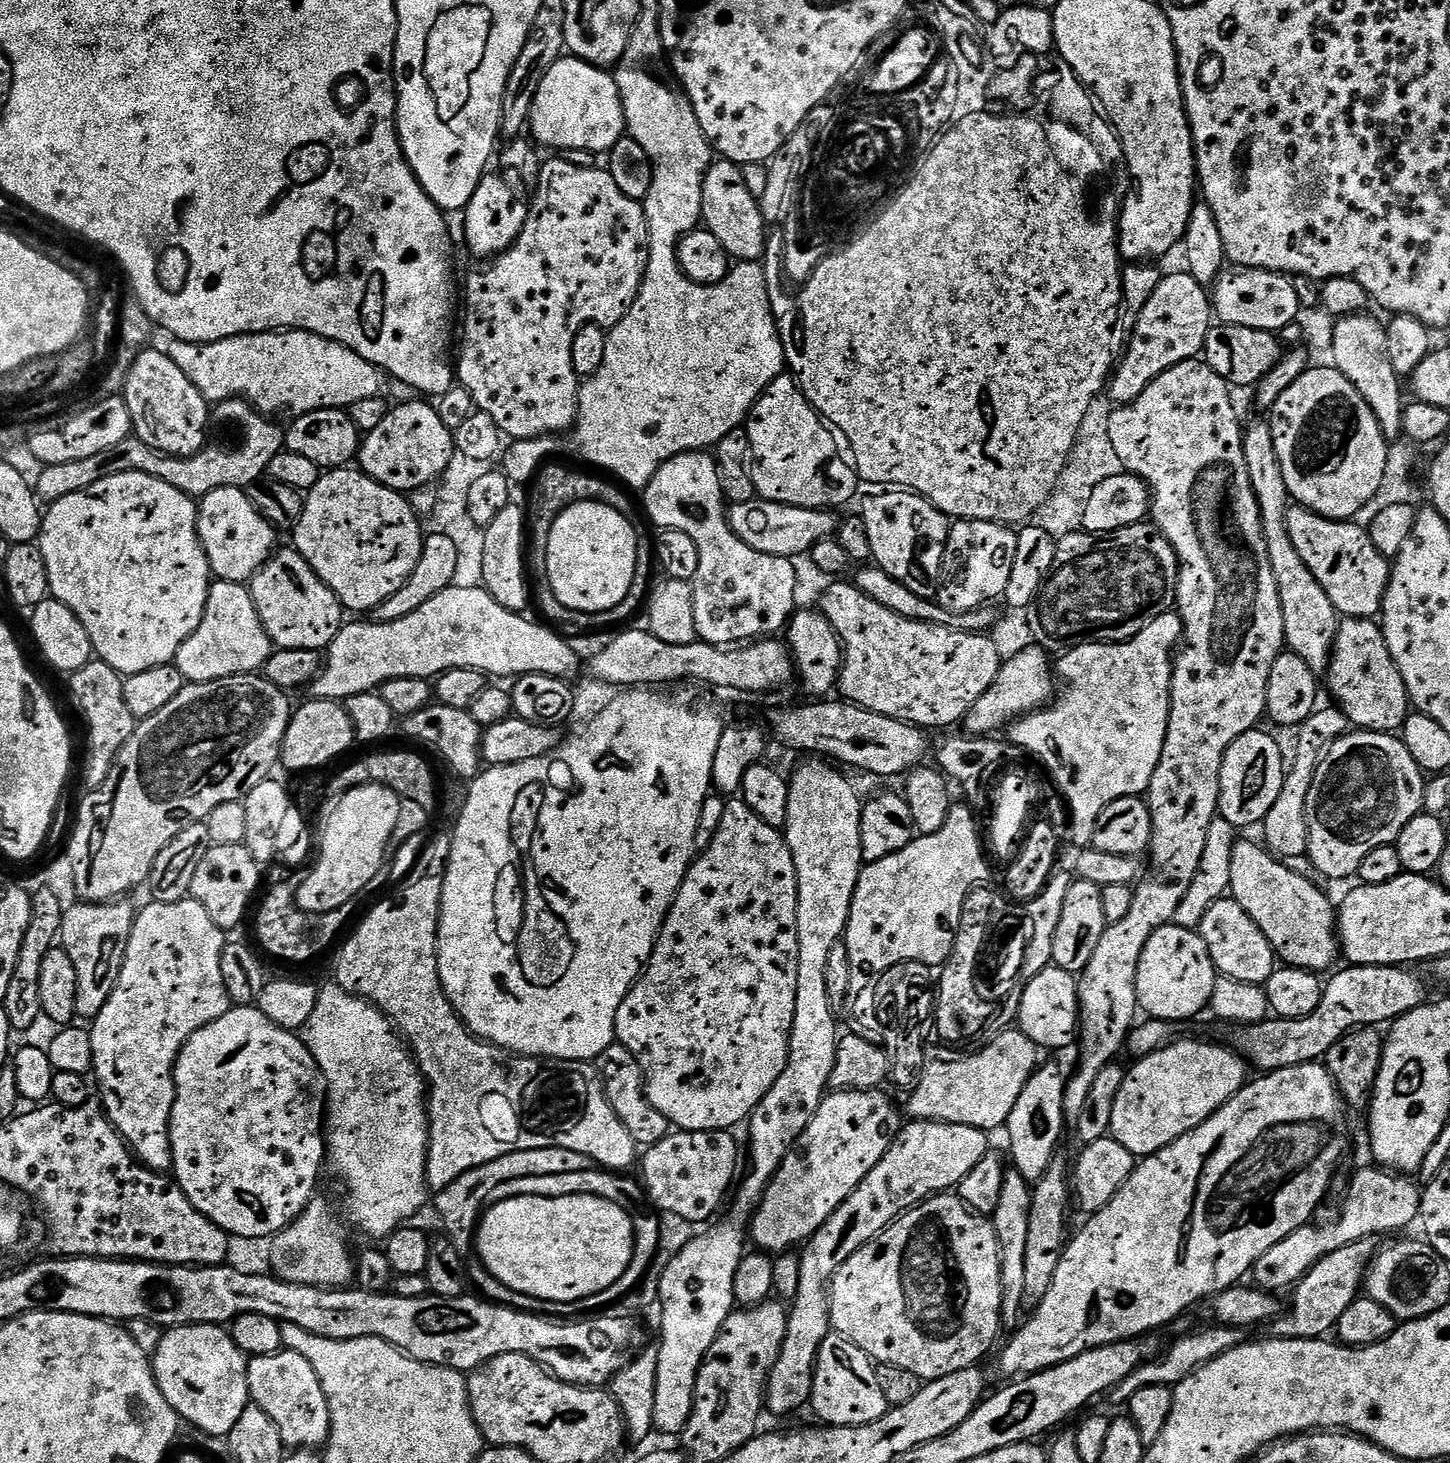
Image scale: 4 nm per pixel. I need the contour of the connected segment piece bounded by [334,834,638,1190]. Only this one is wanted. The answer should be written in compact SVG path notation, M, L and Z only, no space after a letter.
M451 835L436 836L424 848L424 853L416 860L412 872L420 876L417 880L412 880L409 884L404 884L393 896L385 898L381 904L376 904L368 912L368 917L357 926L351 929L352 937L348 941L345 939L339 945L340 957L336 960L335 983L339 984L342 990L346 990L350 996L358 996L369 1004L376 1005L389 1020L392 1021L397 1033L406 1041L419 1069L420 1075L426 1081L426 1103L428 1106L428 1187L432 1190L439 1190L450 1186L466 1170L474 1170L486 1162L494 1162L494 1158L502 1158L506 1154L514 1154L518 1150L538 1150L539 1148L561 1148L562 1150L578 1150L578 1154L586 1154L599 1167L605 1170L628 1170L632 1163L637 1163L638 1145L635 1138L622 1126L618 1114L610 1106L610 1102L604 1093L604 1086L600 1083L599 1075L595 1067L588 1066L583 1072L583 1067L577 1066L570 1060L545 1060L534 1056L518 1056L509 1054L504 1048L499 1048L497 1044L492 1044L488 1040L482 1040L474 1035L460 1021L460 1016L454 1010L454 1006L448 1001L448 995L444 992L444 987L438 974L438 950L436 949L436 935L440 925L440 903L442 902L442 886L444 885L444 871L448 868L448 859L452 849Z

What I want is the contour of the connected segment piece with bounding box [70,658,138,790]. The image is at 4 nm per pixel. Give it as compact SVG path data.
M89 660L86 666L71 673L70 680L72 700L76 703L85 726L88 727L88 740L92 743L92 749L88 752L88 769L84 772L84 788L100 788L116 763L116 756L122 750L122 746L126 746L130 734L134 734L138 721L134 714L130 714L130 706L126 706L124 677L115 672L105 660Z

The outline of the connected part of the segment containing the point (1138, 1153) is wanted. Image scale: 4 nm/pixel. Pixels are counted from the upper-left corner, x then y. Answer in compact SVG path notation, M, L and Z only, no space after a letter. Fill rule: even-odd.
M1179 1040L1154 1054L1137 1059L1133 1063L1136 1065L1125 1071L1124 1081L1118 1090L1118 1098L1114 1098L1111 1139L1126 1146L1126 1150L1130 1150L1137 1158L1154 1155L1158 1150L1182 1138L1182 1134L1209 1120L1227 1100L1234 1098L1234 1094L1238 1094L1238 1090L1246 1083L1246 1061L1231 1047L1207 1044L1204 1040Z

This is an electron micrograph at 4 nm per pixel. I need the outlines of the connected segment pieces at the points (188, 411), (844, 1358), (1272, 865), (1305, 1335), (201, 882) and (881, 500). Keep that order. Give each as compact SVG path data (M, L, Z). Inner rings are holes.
M149 346L128 365L122 399L132 419L135 439L164 456L193 456L203 450L210 435L210 404L203 394L174 366L167 351Z
M832 1334L824 1339L820 1353L816 1355L816 1375L810 1404L811 1407L816 1407L817 1414L824 1419L821 1421L833 1428L857 1428L878 1422L878 1418L890 1411L872 1357L865 1354L858 1345Z
M1241 839L1233 850L1229 884L1231 899L1236 900L1250 918L1254 918L1258 930L1266 934L1277 957L1287 967L1327 973L1333 967L1331 964L1336 956L1338 960L1342 952L1337 909L1321 885L1319 888L1311 884L1302 873L1287 866L1260 844Z
M1359 1240L1334 1254L1326 1254L1309 1270L1291 1293L1292 1305L1281 1311L1278 1319L1270 1325L1271 1335L1281 1340L1319 1340L1327 1337L1335 1329L1342 1314L1361 1295L1366 1284L1369 1267L1377 1255L1377 1241ZM1329 1332L1329 1333L1328 1333Z
M213 844L206 850L202 862L198 862L198 870L194 870L191 899L198 901L206 909L206 914L210 914L214 926L231 930L243 922L248 907L250 907L249 912L253 907L257 899L256 887L260 884L260 872L262 872L261 864L243 844L234 846Z
M884 490L881 496L872 496L864 504L862 515L866 522L866 534L870 534L870 550L875 567L886 570L906 590L918 594L927 600L935 600L936 591L940 588L940 571L944 565L944 551L948 545L949 517L945 516L936 507L917 496L915 492L907 490Z

